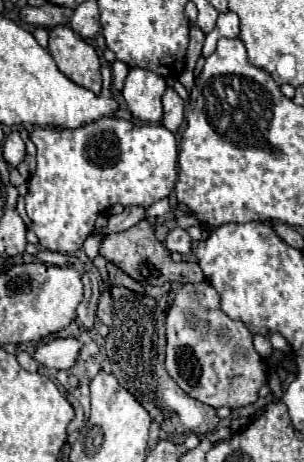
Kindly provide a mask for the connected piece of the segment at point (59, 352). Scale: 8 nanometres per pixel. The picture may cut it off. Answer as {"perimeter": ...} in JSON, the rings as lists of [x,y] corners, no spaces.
{"perimeter":[[[75,337],[65,339],[53,339],[45,345],[39,345],[33,359],[39,361],[47,369],[55,371],[71,371],[79,359],[81,353],[81,341]]]}

